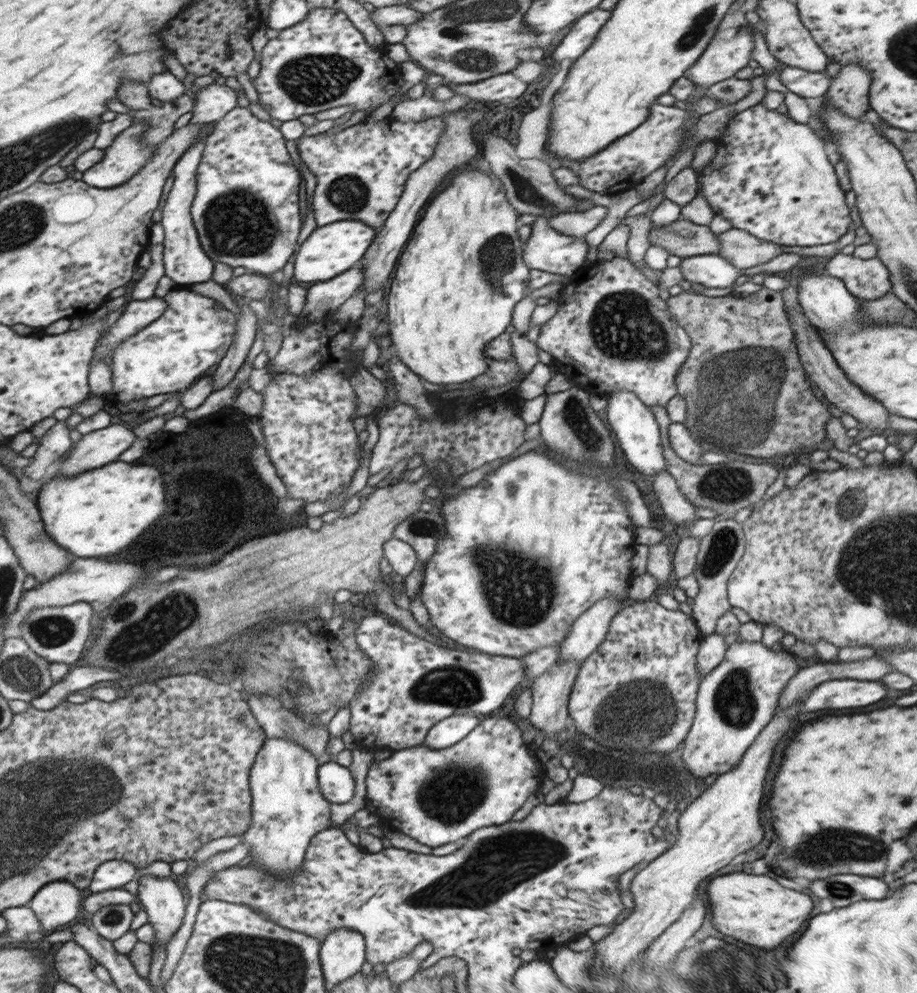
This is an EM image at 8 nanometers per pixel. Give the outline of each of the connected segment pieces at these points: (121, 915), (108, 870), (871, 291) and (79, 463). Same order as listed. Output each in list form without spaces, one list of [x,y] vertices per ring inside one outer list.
[[[108,905],[92,916],[92,929],[102,938],[115,941],[130,932],[134,917],[128,905]]]
[[[110,859],[97,867],[88,887],[92,893],[123,889],[136,876],[137,868],[133,864],[125,859]]]
[[[838,253],[824,261],[821,270],[844,282],[848,292],[864,300],[876,300],[891,291],[890,271],[876,256],[860,259]]]
[[[115,421],[111,426],[86,434],[79,442],[72,444],[68,457],[61,462],[60,476],[72,476],[108,462],[119,460],[120,456],[134,445],[136,436],[126,424]]]

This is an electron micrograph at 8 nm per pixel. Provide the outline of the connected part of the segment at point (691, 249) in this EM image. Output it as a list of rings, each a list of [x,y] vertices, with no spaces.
[[[678,219],[664,226],[652,225],[648,233],[652,246],[665,248],[669,254],[689,256],[714,253],[719,251],[719,240],[707,226],[694,224],[688,220]]]

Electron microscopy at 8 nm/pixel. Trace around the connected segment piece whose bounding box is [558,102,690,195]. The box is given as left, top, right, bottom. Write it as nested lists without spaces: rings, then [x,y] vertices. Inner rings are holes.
[[[655,102],[650,107],[648,118],[638,128],[617,138],[606,148],[588,158],[581,161],[560,159],[558,163],[561,162],[562,167],[573,170],[578,176],[580,186],[588,190],[614,195],[631,189],[630,180],[634,180],[634,182],[642,180],[652,174],[654,170],[658,170],[668,159],[671,159],[676,151],[679,151],[685,137],[687,129],[685,122],[689,117],[689,112],[690,110],[683,110],[674,105],[665,106]]]

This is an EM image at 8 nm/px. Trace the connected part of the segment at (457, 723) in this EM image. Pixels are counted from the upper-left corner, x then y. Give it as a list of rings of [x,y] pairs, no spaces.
[[[468,714],[449,716],[430,728],[423,744],[436,750],[454,746],[480,723],[480,718],[468,716]]]

